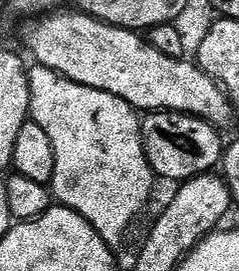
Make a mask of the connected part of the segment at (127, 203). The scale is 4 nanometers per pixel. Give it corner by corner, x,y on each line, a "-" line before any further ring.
34,63
29,74
29,114
32,123
38,124
51,138
55,149
55,174
51,185
51,195
62,208
75,210
110,246
118,246
125,240
129,227
141,216
141,211
153,196
155,173
145,157
145,147
141,141
141,121
138,109
131,107
123,98
107,94
107,90
95,90
79,82
71,82
61,72

